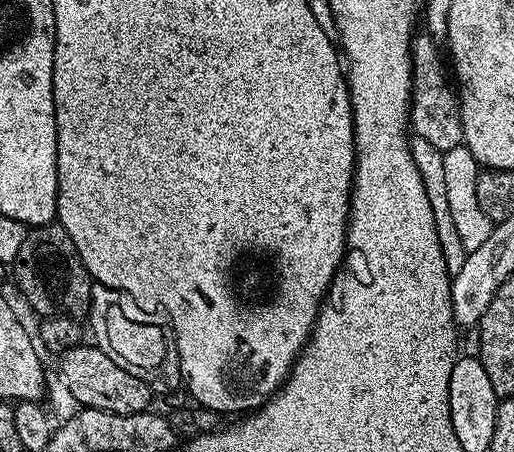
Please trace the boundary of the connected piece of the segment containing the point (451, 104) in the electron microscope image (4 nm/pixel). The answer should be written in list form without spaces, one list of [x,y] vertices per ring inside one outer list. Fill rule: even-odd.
[[[425,32],[418,33],[413,39],[413,99],[409,102],[409,124],[416,137],[427,140],[444,152],[462,145],[465,137],[459,98],[450,79],[449,82],[445,79],[447,66],[441,63],[441,54],[436,45],[438,43]]]

